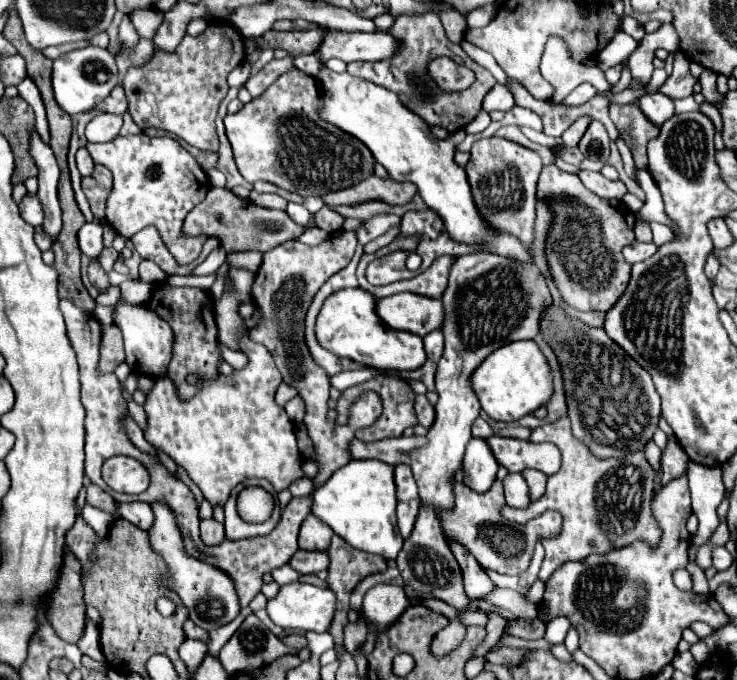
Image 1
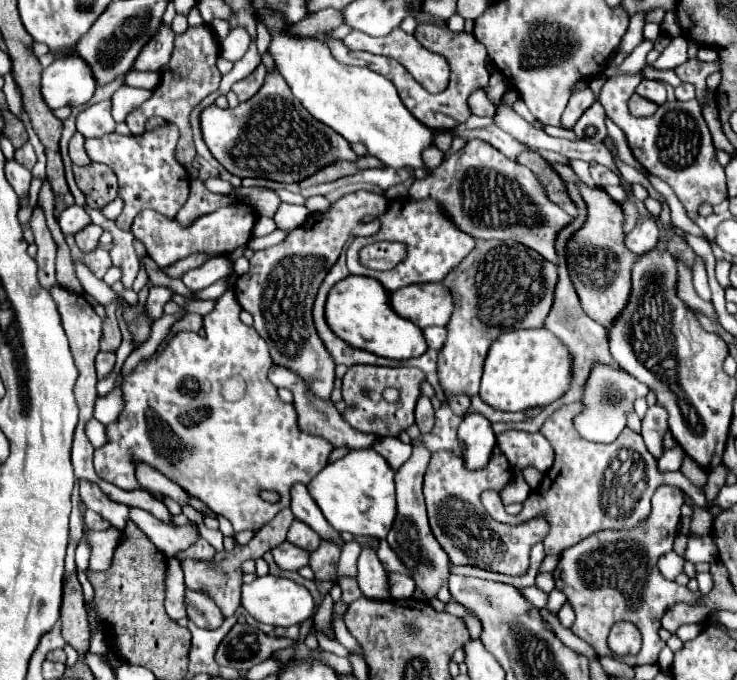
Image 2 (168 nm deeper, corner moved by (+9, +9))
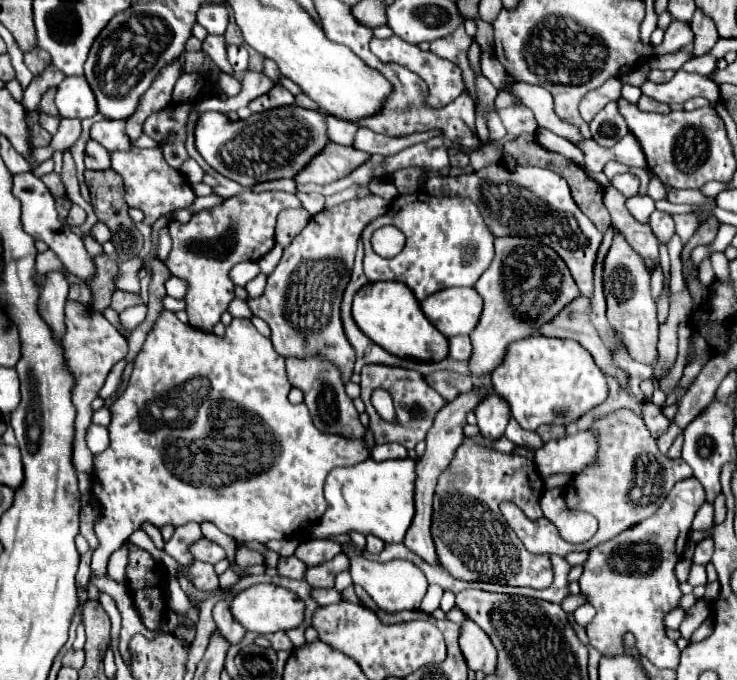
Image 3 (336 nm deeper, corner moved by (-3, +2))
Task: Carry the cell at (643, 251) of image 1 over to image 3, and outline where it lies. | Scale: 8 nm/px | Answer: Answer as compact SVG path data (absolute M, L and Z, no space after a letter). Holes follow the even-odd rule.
M654 210L650 216L650 226L660 244L668 244L670 238L674 236L674 222L672 222L672 216L666 212Z

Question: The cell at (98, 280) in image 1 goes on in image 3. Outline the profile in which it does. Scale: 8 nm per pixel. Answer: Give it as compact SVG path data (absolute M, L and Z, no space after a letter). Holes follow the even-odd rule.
M98 222L94 228L92 228L92 238L96 240L96 242L100 242L100 244L104 244L104 242L108 242L110 240L110 230L108 230L108 226L106 224L102 224L102 222Z

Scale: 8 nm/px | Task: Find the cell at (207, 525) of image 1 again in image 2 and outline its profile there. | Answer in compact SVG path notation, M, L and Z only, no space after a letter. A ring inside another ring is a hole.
M202 537L188 549L188 551L182 551L182 553L178 553L176 555L176 559L182 563L184 559L194 559L194 561L212 561L214 559L214 555L216 555L216 551L214 551L214 547L208 543L208 541L204 541Z

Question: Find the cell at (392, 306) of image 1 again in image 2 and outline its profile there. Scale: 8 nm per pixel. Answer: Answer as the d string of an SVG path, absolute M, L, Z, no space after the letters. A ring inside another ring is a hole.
M444 283L402 287L390 293L390 303L398 315L408 317L422 329L430 325L446 327L454 311L452 293L444 287Z

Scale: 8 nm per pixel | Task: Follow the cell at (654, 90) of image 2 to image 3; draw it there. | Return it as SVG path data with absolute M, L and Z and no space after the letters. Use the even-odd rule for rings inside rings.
M678 70L676 76L666 84L644 82L640 90L642 94L664 104L682 104L694 96L704 96L712 104L716 104L716 100L720 98L720 88L712 80L700 74L688 74L684 70Z

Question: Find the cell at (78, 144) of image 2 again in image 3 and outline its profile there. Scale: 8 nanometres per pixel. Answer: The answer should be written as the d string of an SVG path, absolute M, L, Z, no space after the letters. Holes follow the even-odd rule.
M88 140L84 162L88 170L106 170L110 168L110 152L104 146L100 146L96 140Z

